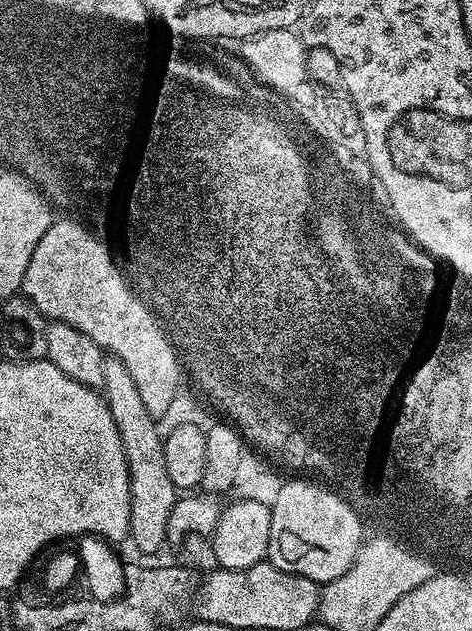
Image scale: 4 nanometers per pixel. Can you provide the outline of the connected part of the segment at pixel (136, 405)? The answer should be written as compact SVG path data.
M108 357L104 361L105 376L101 393L107 399L107 407L117 424L121 436L121 448L125 448L125 460L129 464L131 477L131 511L129 512L129 542L143 554L155 554L167 542L167 525L177 501L177 491L169 472L165 468L163 451L164 435L159 434L160 423L145 408L141 392L129 376L129 368L119 358Z

